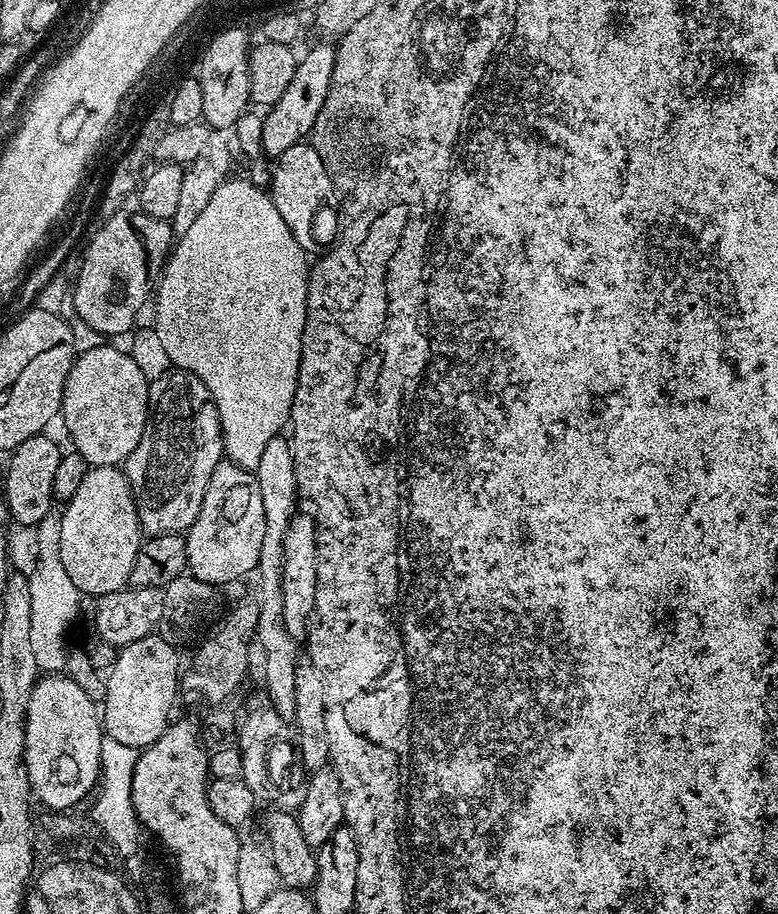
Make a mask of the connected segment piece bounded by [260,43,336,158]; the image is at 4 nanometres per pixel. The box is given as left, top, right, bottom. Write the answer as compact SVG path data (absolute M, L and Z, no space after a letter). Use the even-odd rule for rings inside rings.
M331 43L316 44L305 56L301 55L297 59L290 84L276 104L263 113L264 125L260 147L265 157L281 156L283 152L290 150L290 146L301 143L311 133L318 118L318 110L322 110L322 102L326 102L326 94L330 90L330 78L334 74L335 61L336 49Z

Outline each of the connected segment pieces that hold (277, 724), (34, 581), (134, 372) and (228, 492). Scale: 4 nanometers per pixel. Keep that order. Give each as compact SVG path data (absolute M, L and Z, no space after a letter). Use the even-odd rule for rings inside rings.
M267 695L252 696L248 700L248 713L242 716L242 723L238 728L238 747L242 754L242 770L239 779L250 786L250 790L261 801L276 800L280 796L280 779L284 771L294 760L294 744L288 739L293 739L294 732L289 721L284 720L274 708Z
M53 510L42 518L42 522L35 525L36 532L36 565L32 572L27 573L30 582L30 643L34 646L34 658L37 669L44 674L60 674L65 671L68 659L68 627L72 624L72 619L76 616L76 611L80 608L82 594L70 582L70 574L66 574L66 566L62 566L62 554L60 553L60 531L62 530L62 518L60 512Z
M103 342L96 349L86 350L77 355L72 364L64 397L60 403L60 416L64 420L64 428L72 439L71 447L89 466L120 466L130 454L134 454L134 446L142 442L144 427L148 421L148 385L150 381L143 376L142 370L122 347L111 348L111 343Z
M221 462L214 474L210 474L210 486L206 486L206 498L202 498L202 510L198 510L198 518L194 518L184 536L187 571L211 586L228 584L247 572L255 573L263 533L262 490L258 490L255 475L237 464Z

